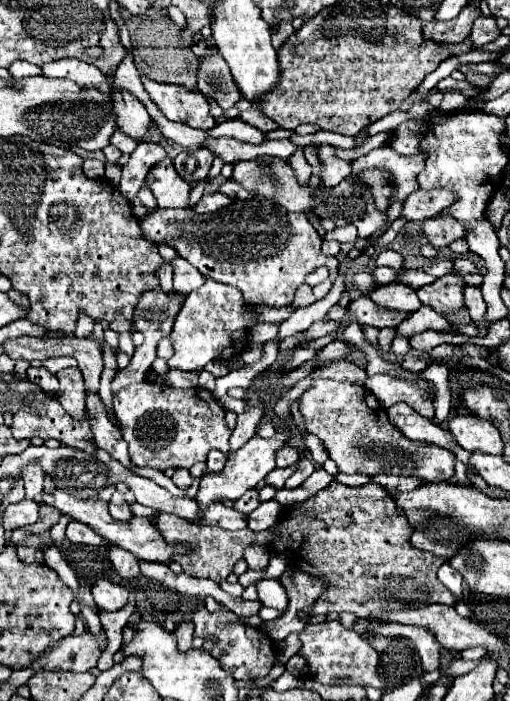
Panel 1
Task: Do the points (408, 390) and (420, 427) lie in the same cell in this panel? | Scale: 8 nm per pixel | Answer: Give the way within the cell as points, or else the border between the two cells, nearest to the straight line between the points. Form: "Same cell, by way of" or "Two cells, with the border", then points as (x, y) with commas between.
Two cells, with the border (386, 409), (400, 403), (405, 403), (408, 404), (408, 407), (413, 408), (417, 414), (434, 421)

